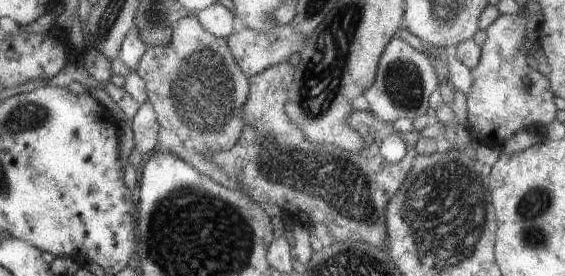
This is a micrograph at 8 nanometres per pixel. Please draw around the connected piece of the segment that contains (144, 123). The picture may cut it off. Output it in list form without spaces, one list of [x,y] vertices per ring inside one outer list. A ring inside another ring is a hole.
[[[146,99],[131,118],[133,144],[143,155],[147,150],[155,149],[158,121],[156,120],[152,103]]]

